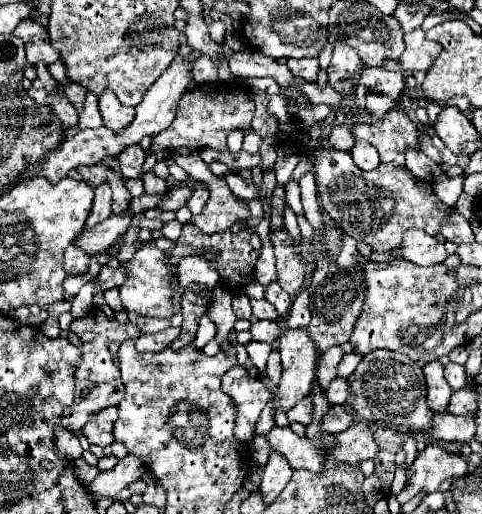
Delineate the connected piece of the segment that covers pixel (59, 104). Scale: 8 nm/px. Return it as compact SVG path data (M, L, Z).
M44 62L36 64L36 80L28 88L28 96L36 102L46 102L52 114L58 116L62 128L72 128L78 124L78 112L66 98L64 86L50 76L48 66Z

